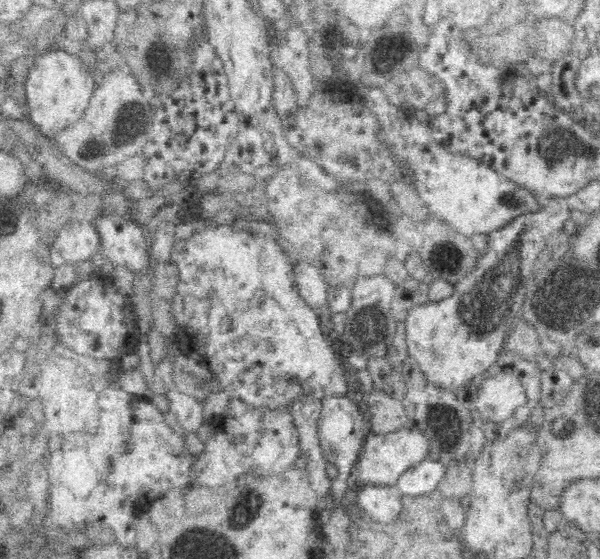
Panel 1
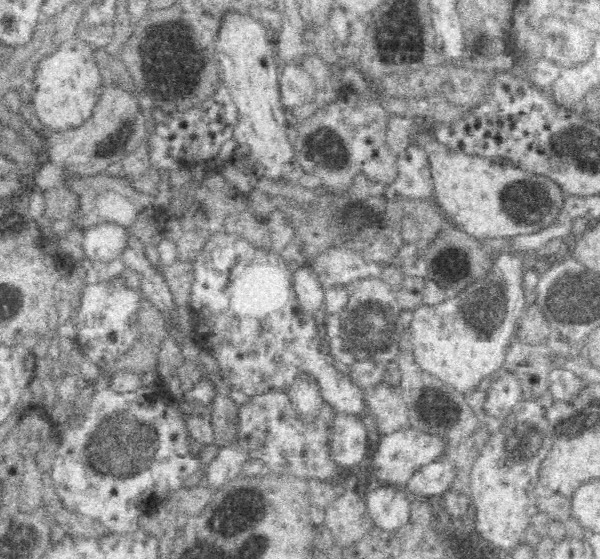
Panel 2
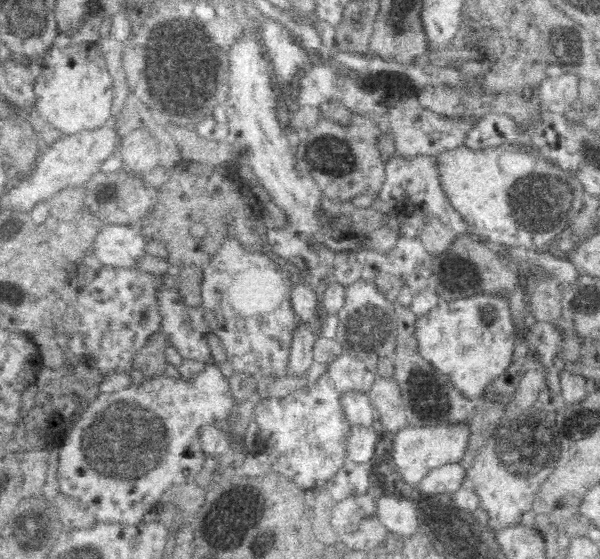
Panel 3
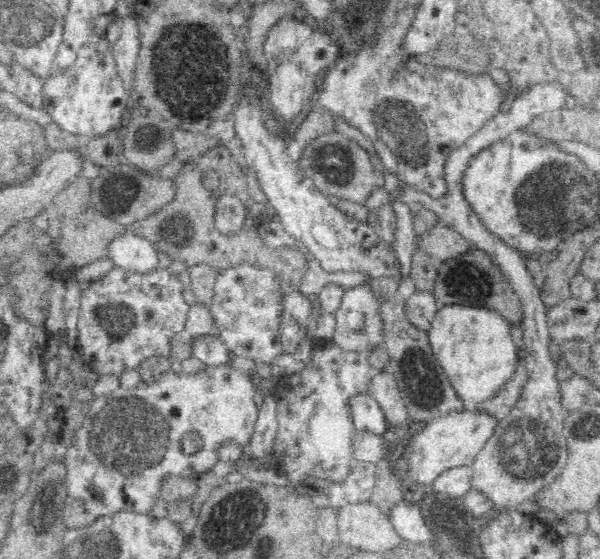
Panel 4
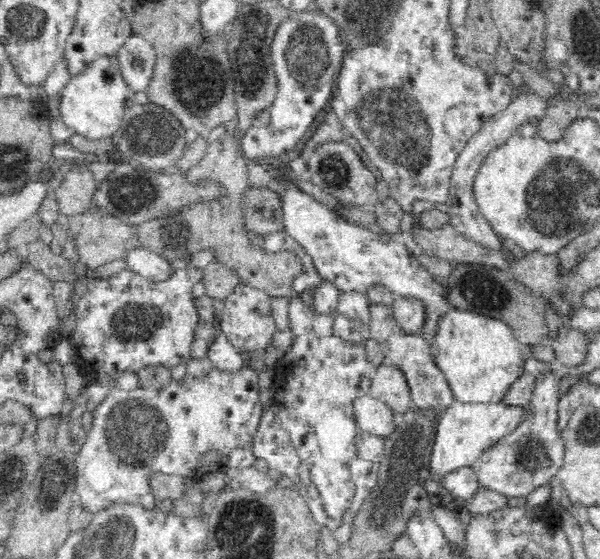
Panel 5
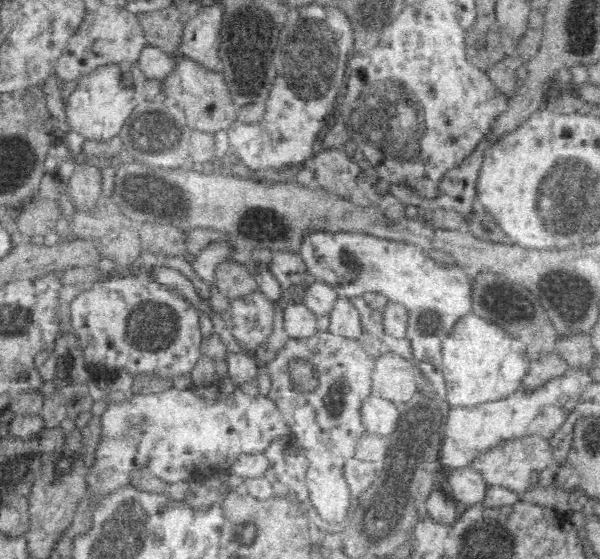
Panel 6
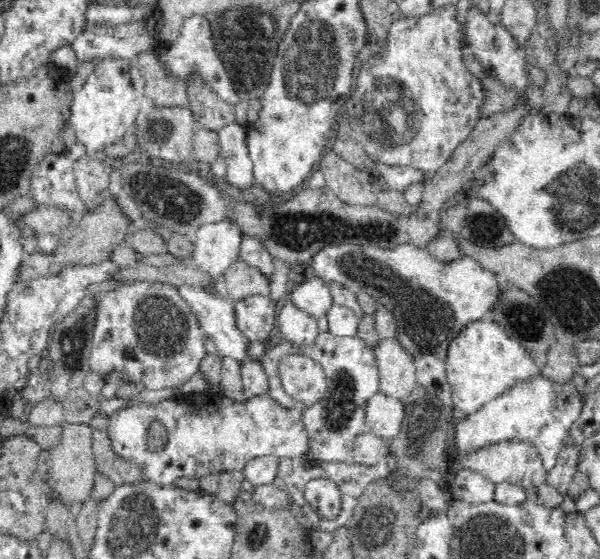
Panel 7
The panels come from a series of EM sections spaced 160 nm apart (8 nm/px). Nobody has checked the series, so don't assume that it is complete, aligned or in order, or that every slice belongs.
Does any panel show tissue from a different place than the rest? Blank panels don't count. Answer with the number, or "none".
none

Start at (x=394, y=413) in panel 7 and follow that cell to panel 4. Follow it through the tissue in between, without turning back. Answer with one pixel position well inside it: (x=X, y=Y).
(x=367, y=416)

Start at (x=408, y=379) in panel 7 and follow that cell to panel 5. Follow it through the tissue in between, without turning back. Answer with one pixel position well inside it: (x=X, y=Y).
(x=388, y=384)

